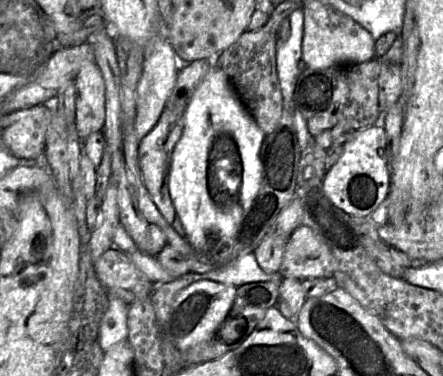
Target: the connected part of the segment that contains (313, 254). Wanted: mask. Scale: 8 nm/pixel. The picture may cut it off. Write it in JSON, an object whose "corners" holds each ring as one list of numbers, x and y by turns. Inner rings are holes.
{"corners":[[300,225,289,237,278,273,303,280,331,278,335,271,336,261,326,243,312,228]]}

